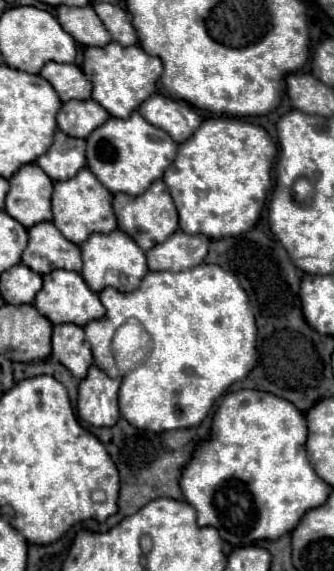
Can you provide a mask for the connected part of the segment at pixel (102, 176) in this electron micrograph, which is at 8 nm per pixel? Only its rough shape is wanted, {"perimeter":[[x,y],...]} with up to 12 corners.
{"perimeter":[[139,112],[87,136],[109,192],[143,194],[177,144]]}

